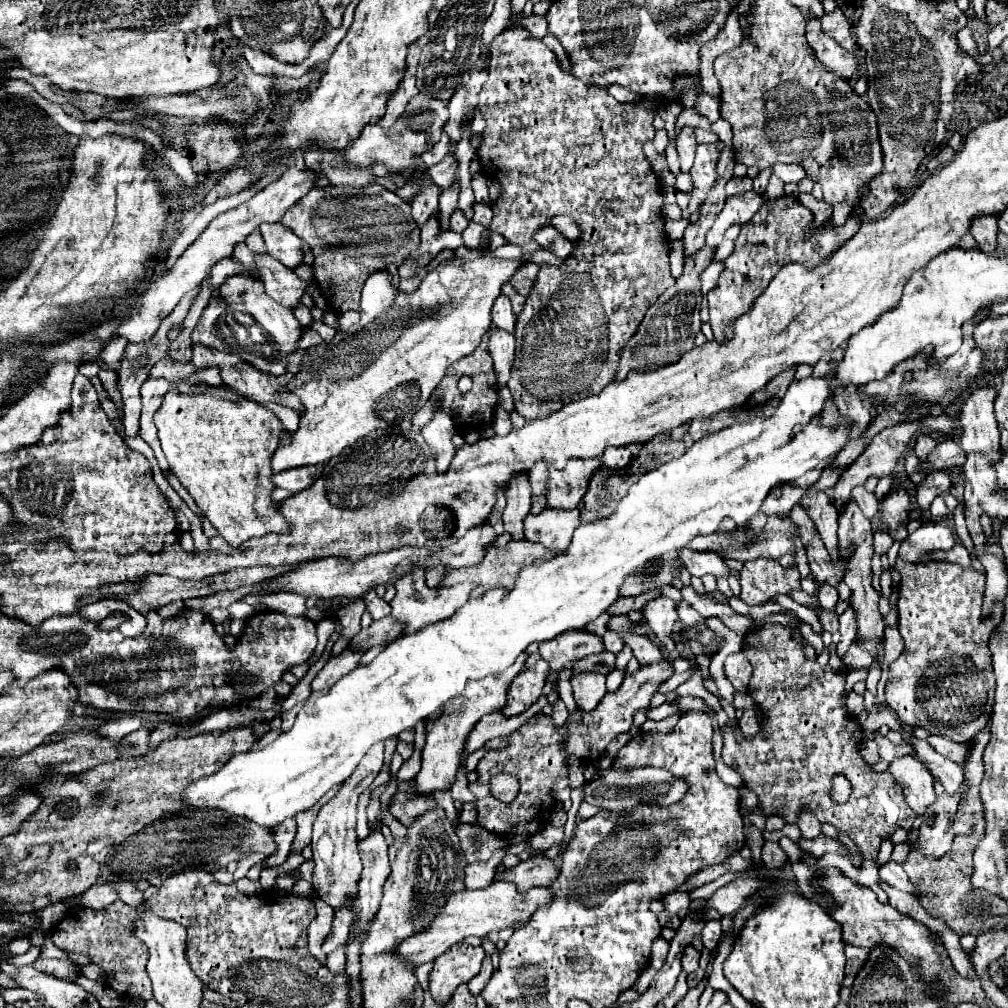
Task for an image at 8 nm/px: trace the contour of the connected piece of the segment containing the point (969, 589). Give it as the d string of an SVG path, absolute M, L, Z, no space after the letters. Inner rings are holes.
M901 558L896 559L896 571L901 575L899 584L899 632L905 640L903 654L889 664L889 678L885 684L885 704L899 716L905 726L925 728L935 736L949 738L953 742L967 742L973 738L981 726L991 718L993 706L993 670L989 662L989 638L997 622L1001 622L1001 602L997 602L993 614L989 618L981 618L983 606L983 590L985 590L985 574L963 568L959 565L941 560L931 560L926 564L912 564ZM947 674L963 674L965 686L953 688L951 684L943 688L935 688L935 680Z

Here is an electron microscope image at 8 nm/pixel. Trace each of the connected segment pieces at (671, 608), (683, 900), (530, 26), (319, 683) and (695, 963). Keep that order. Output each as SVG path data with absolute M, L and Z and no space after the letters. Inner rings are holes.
M657 596L653 600L649 600L643 606L643 618L645 624L653 630L653 634L659 638L664 651L667 655L675 655L676 645L671 638L673 632L673 624L677 622L677 612L675 612L675 602L665 598L665 596Z
M675 892L672 895L665 896L661 899L665 909L671 913L677 913L682 909L690 910L691 903L689 893L687 892Z
M517 14L513 22L515 22L515 24L525 26L525 28L527 28L535 38L539 38L539 40L543 40L543 36L547 34L547 22L545 22L545 18L543 18L543 16L529 16L529 18L521 20L521 16Z
M343 650L339 656L331 658L315 676L315 680L311 682L311 690L325 690L329 686L333 686L341 676L345 676L349 670L353 670L359 664L361 652L353 652L353 650Z
M687 946L687 948L683 950L683 958L681 958L683 972L687 972L687 974L695 972L695 970L699 968L699 956L701 956L701 954L699 954L693 946Z

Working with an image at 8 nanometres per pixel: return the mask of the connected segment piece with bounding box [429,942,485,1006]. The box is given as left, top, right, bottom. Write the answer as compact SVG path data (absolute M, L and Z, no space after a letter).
M461 942L449 948L441 958L435 958L433 970L429 974L429 992L439 1006L445 1006L459 984L467 984L485 960L485 950L481 946L469 946Z

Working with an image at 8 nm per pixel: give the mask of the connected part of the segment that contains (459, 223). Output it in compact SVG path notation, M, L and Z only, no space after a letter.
M455 208L455 212L453 212L453 216L451 216L451 230L455 230L455 232L463 232L465 228L467 228L467 224L469 224L469 220L465 218L465 214L459 210L459 208Z

